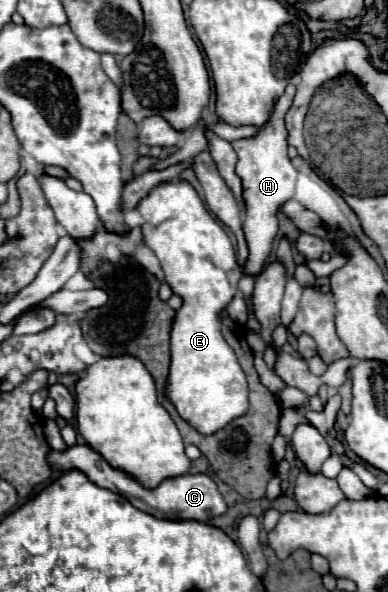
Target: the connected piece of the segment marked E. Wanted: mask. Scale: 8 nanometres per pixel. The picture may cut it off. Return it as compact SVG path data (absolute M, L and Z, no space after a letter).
M177 178L169 180L169 184L157 184L137 204L137 210L145 218L141 226L145 244L157 254L171 290L183 298L171 330L169 400L175 404L179 416L195 430L213 434L247 412L245 374L235 352L223 340L219 322L219 312L233 300L243 274L235 258L235 248L187 180Z

